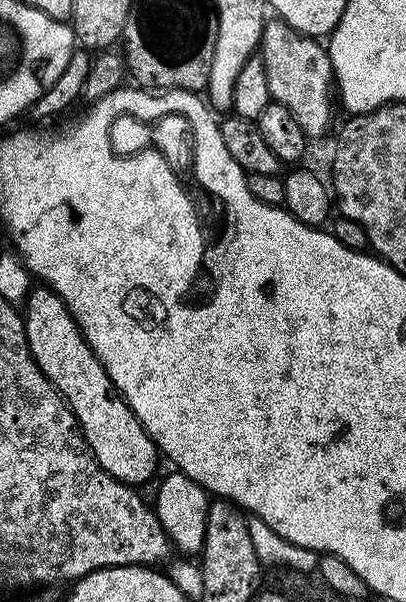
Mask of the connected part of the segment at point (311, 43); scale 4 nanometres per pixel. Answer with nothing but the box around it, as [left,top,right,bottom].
[258,17,334,141]

